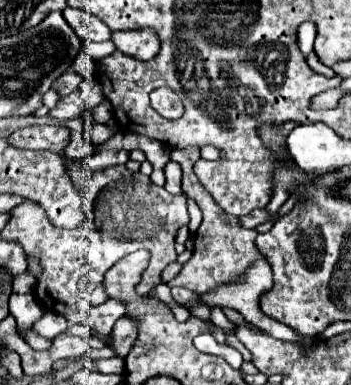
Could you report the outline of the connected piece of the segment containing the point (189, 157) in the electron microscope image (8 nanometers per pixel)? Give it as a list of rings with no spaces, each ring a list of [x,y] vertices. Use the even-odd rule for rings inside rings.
[[[199,147],[169,149],[169,157],[171,157],[171,161],[177,161],[181,165],[181,169],[183,169],[183,191],[185,191],[187,197],[195,199],[195,203],[201,207],[203,221],[201,221],[201,227],[195,233],[193,257],[183,265],[181,273],[173,281],[169,281],[167,285],[169,287],[185,287],[185,289],[191,289],[195,293],[207,293],[211,289],[237,283],[239,277],[251,267],[251,263],[265,259],[259,253],[259,249],[255,247],[255,237],[259,235],[259,231],[247,229],[239,223],[239,217],[223,213],[217,207],[217,203],[213,201],[213,197],[201,187],[197,175],[193,173],[193,163],[201,157]]]

